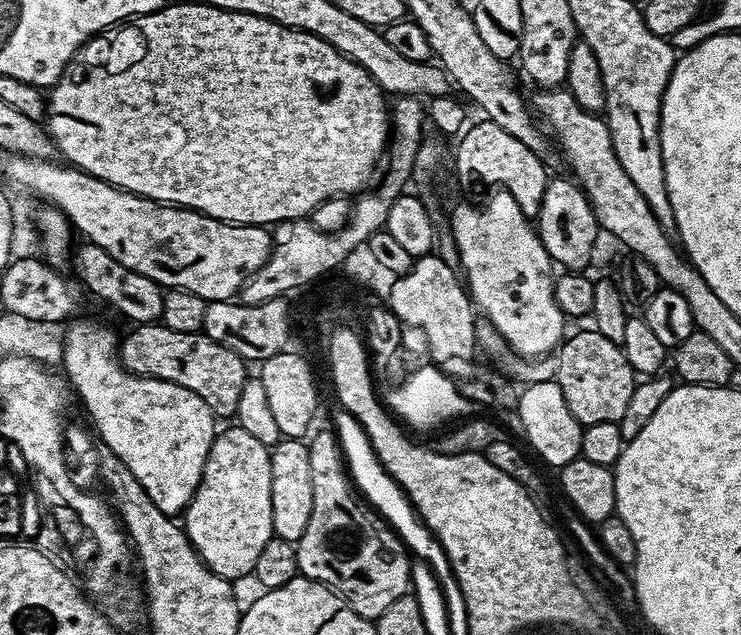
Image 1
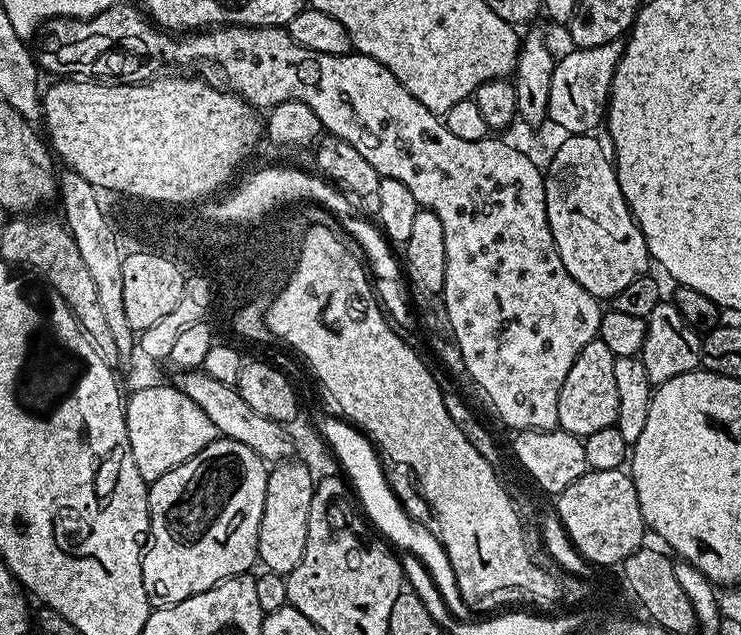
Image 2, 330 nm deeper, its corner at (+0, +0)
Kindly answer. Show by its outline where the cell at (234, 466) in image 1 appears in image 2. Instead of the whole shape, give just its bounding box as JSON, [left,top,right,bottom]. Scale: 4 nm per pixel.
[142,438,269,605]

